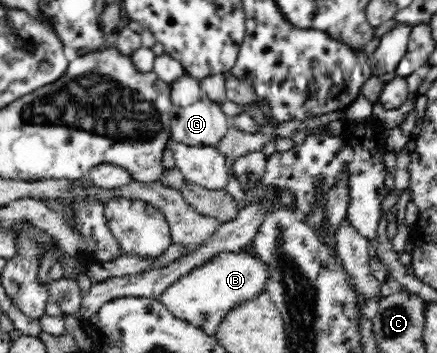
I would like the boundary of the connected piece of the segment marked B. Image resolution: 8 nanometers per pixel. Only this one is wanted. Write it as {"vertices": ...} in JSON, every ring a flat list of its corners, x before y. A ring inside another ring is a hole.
{"vertices":[[226,252,215,258,183,275,159,297,174,316,195,325,211,336,232,307,256,297,260,291,265,291,266,279,270,275,267,266,250,253]]}

